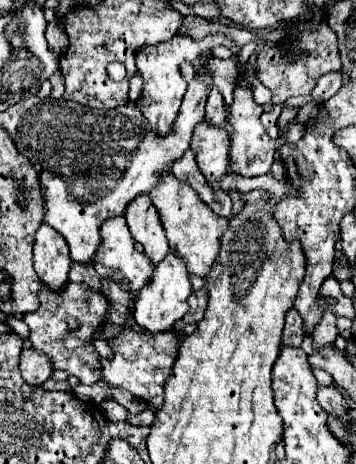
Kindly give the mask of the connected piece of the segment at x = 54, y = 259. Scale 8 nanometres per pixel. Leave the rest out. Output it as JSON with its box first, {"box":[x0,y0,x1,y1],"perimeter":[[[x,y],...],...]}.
{"box":[34,223,70,289],"perimeter":[[[42,223],[34,241],[34,269],[50,289],[60,289],[68,281],[70,253],[64,237]]]}

